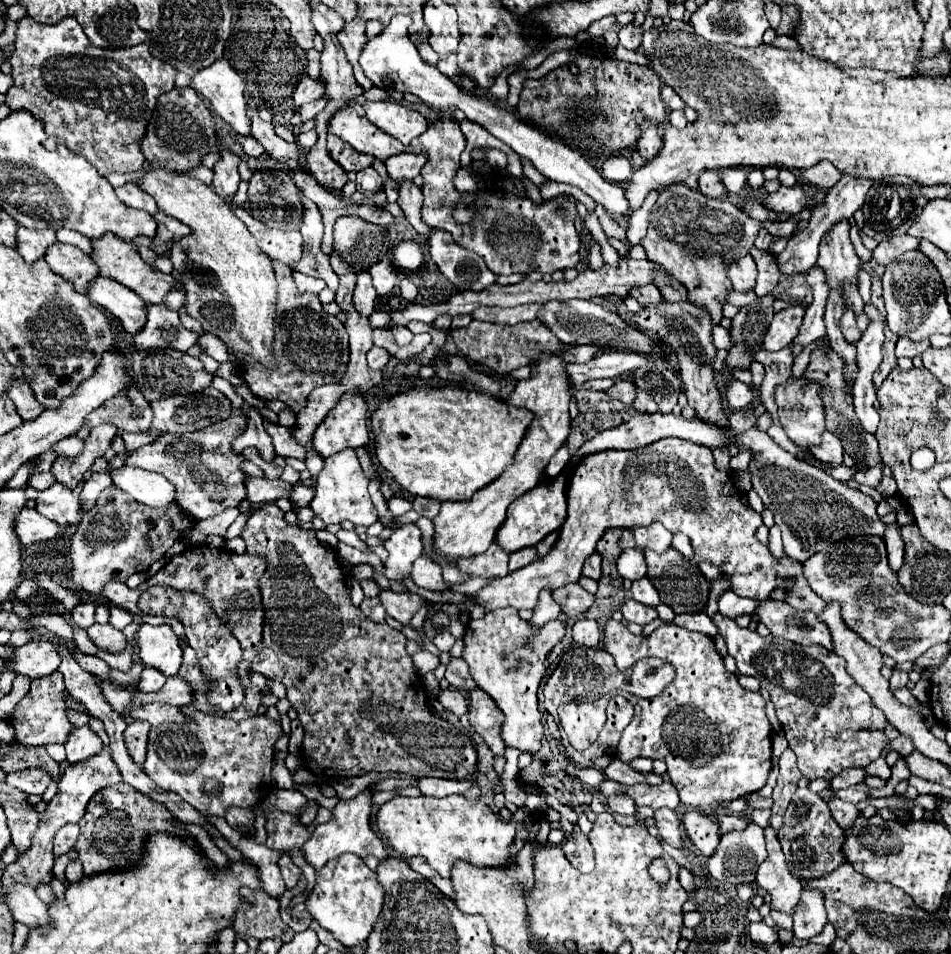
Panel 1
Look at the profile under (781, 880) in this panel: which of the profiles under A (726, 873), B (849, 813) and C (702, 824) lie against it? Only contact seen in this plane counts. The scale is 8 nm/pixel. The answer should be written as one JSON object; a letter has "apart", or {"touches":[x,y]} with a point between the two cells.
{"A":{"touches":[765,858]},"B":"apart","C":"apart"}

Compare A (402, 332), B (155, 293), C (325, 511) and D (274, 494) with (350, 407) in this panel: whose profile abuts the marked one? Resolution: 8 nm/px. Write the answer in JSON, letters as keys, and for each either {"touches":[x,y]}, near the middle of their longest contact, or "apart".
{"A":"apart","B":"apart","C":{"touches":[340,451]},"D":"apart"}

